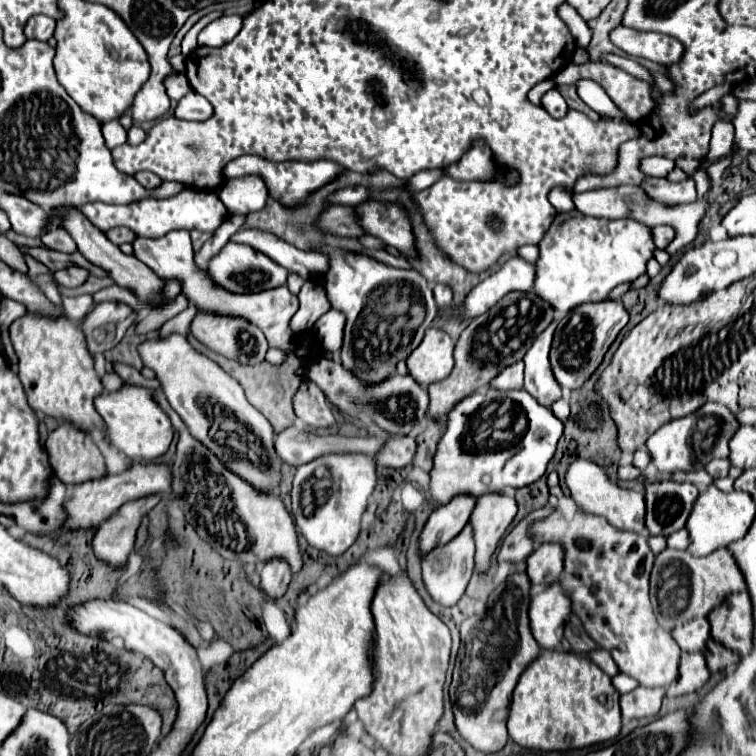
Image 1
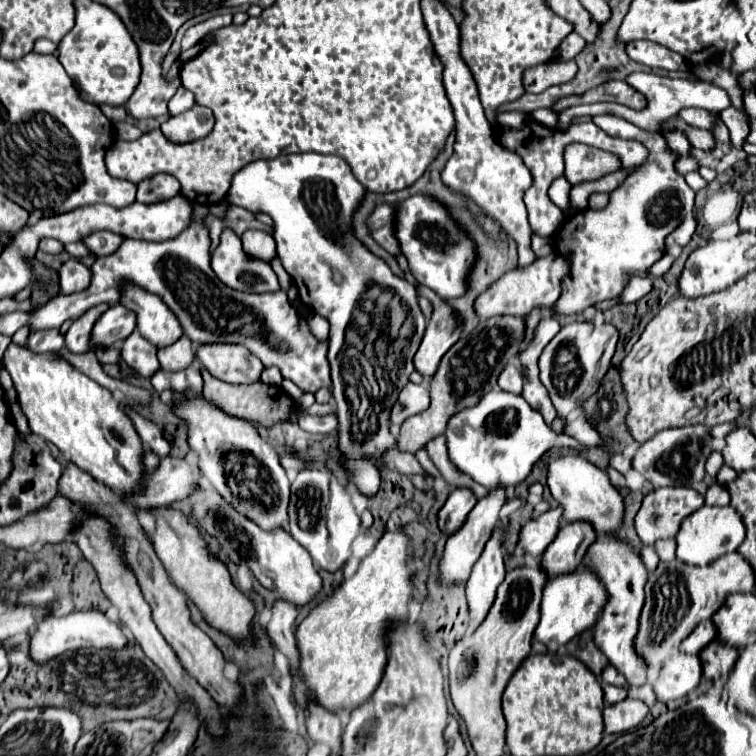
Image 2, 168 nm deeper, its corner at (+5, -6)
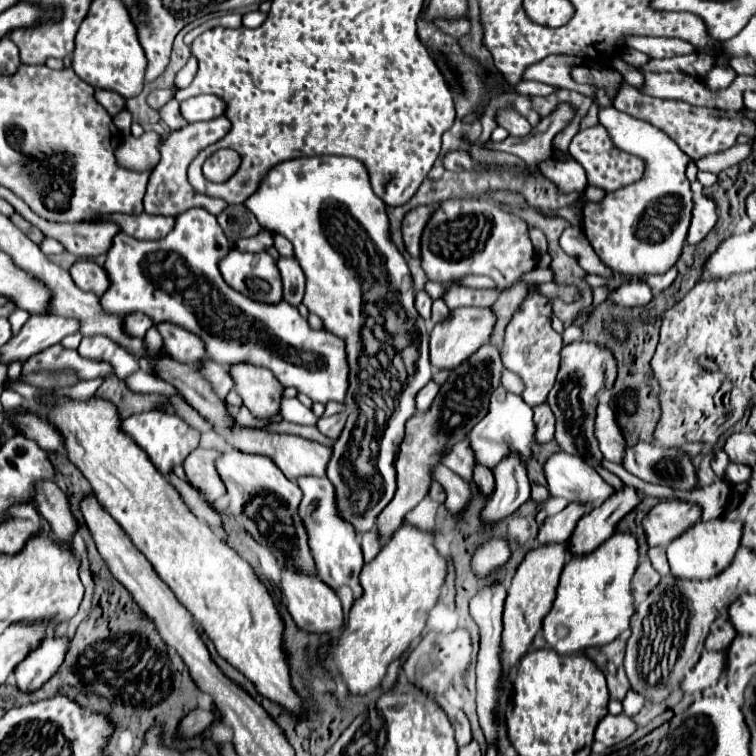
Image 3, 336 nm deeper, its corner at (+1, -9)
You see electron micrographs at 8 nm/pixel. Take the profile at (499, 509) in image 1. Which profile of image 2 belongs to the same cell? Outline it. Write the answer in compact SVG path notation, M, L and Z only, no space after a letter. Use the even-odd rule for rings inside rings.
M496 528L466 582L466 598L468 598L470 620L472 620L470 632L476 630L480 622L484 622L496 598L496 588L502 584L506 576L500 538L502 538L502 528Z

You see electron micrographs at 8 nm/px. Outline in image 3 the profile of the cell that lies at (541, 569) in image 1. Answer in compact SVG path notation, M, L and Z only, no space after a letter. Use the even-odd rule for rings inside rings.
M626 487L624 491L616 491L614 497L610 497L608 501L604 501L604 505L592 509L590 513L586 513L570 541L568 541L568 549L572 555L588 555L594 549L598 549L612 533L616 523L638 505L638 493L632 487Z

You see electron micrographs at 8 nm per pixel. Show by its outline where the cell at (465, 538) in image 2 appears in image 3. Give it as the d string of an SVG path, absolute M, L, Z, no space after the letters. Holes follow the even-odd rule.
M510 453L500 465L496 465L494 479L496 489L480 513L480 521L484 525L494 525L506 519L530 499L530 481L526 467L514 453Z

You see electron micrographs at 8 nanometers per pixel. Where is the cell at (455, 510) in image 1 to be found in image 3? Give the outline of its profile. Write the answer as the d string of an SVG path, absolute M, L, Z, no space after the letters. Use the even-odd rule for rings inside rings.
M476 465L476 467L474 467L474 483L478 485L480 493L488 497L488 495L494 491L494 475L492 475L492 471Z

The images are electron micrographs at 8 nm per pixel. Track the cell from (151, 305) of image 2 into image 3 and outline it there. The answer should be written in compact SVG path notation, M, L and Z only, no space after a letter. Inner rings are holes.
M154 323L154 327L162 335L164 349L172 359L188 365L198 365L204 359L204 343L194 333L172 323Z

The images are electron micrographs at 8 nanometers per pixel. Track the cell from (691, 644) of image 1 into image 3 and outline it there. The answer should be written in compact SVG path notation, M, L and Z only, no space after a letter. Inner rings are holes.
M718 617L708 633L706 639L706 649L708 651L724 651L728 649L728 645L732 643L732 639L736 637L736 631L732 629L732 623L728 621L728 617Z

